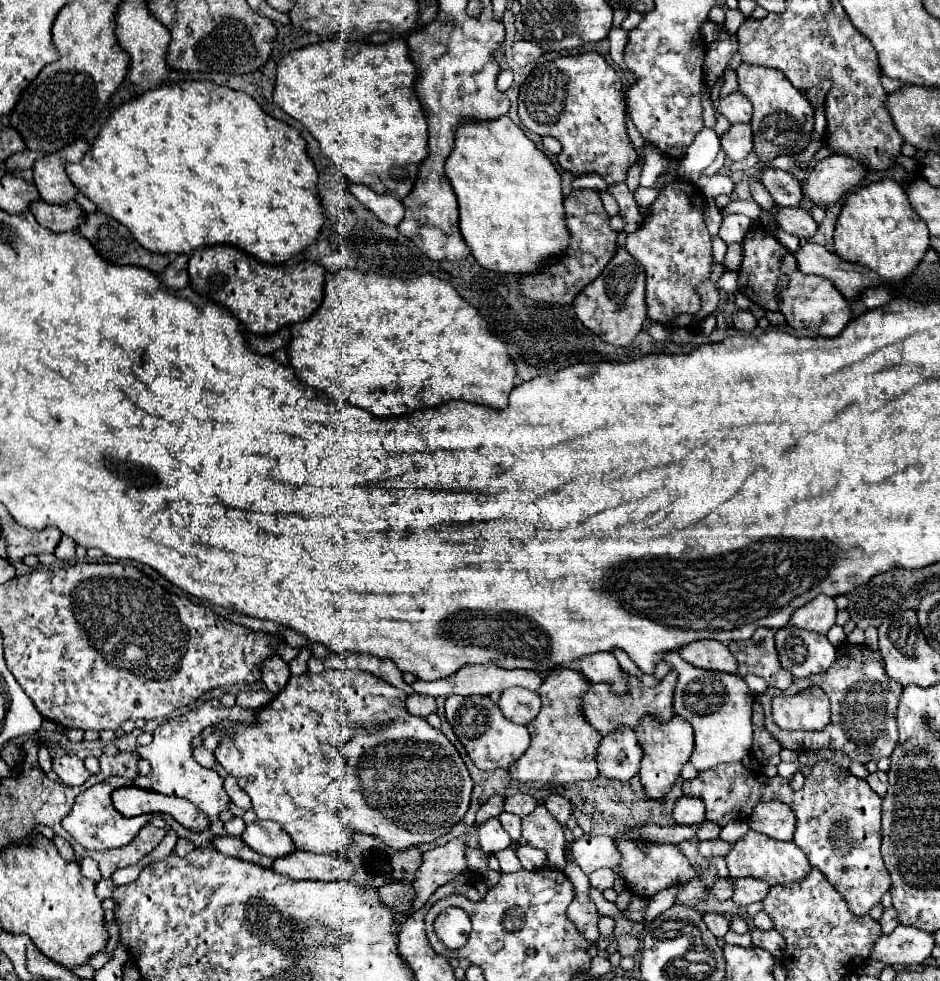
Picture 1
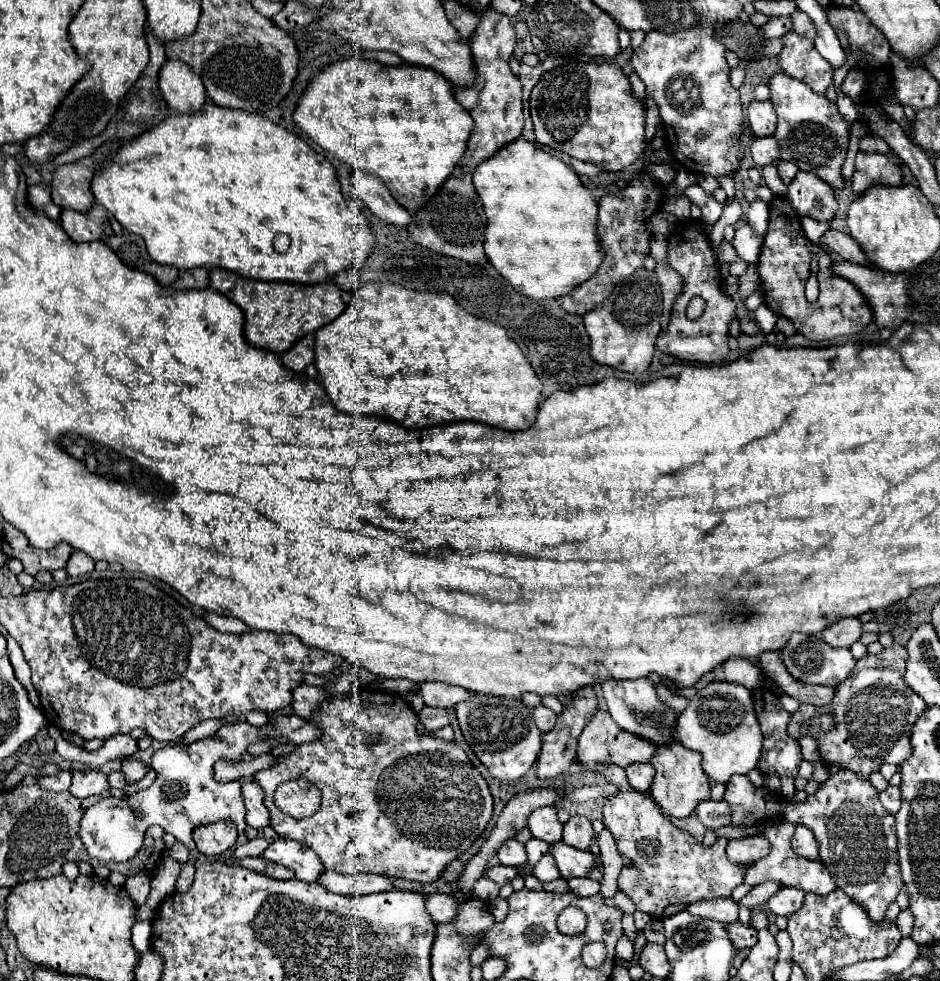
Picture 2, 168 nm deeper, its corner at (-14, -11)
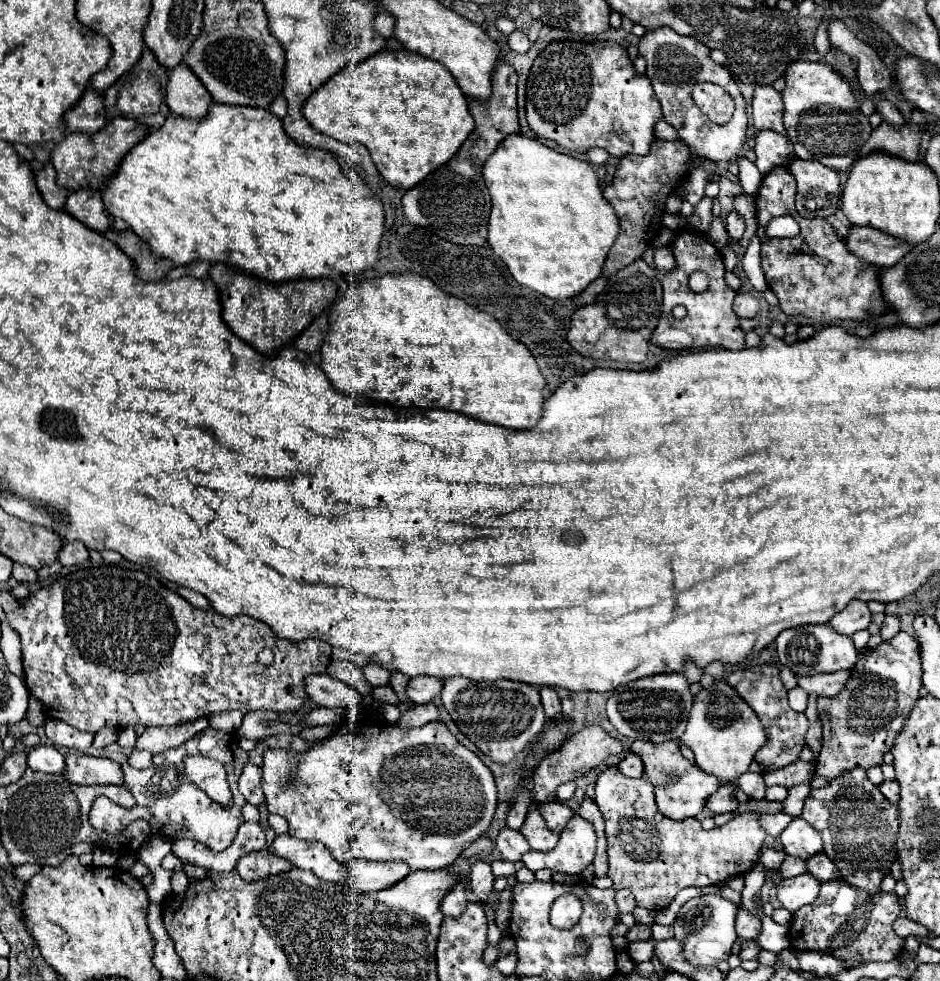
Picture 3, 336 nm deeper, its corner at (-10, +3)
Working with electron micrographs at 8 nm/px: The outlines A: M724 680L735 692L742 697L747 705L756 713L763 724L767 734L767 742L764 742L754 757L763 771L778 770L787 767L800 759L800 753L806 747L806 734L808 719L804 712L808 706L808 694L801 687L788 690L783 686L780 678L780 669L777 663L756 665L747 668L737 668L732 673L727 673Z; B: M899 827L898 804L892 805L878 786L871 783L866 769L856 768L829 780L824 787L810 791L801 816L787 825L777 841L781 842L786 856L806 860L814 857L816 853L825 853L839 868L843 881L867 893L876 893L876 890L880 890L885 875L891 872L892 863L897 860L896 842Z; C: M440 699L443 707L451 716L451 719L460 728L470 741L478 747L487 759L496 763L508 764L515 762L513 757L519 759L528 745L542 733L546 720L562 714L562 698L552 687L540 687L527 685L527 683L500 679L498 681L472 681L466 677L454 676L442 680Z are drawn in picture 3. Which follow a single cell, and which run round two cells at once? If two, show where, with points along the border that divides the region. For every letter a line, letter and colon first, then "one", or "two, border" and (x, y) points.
A: two, border (788, 690), (788, 704), (795, 711), (803, 713)
B: two, border (799, 816), (819, 833), (823, 843), (823, 851)
C: two, border (540, 688), (540, 703), (547, 718)

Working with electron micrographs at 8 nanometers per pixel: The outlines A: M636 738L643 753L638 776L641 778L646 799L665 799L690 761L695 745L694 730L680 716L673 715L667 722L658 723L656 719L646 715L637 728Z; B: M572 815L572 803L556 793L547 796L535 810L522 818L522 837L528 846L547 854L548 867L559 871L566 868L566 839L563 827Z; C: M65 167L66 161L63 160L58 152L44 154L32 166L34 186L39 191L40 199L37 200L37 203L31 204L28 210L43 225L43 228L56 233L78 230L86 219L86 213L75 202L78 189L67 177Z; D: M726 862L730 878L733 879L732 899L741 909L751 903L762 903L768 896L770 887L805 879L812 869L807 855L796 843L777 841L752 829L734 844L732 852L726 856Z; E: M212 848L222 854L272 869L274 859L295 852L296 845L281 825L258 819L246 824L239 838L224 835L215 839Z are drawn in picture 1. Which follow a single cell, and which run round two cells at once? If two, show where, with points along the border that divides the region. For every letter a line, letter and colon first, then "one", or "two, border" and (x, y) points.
A: one
B: two, border (541, 803), (551, 815), (562, 827)
C: two, border (39, 199), (48, 203), (59, 204), (74, 200)
D: two, border (733, 879), (740, 877), (764, 879), (770, 886)
E: two, border (239, 837), (255, 851), (274, 858)

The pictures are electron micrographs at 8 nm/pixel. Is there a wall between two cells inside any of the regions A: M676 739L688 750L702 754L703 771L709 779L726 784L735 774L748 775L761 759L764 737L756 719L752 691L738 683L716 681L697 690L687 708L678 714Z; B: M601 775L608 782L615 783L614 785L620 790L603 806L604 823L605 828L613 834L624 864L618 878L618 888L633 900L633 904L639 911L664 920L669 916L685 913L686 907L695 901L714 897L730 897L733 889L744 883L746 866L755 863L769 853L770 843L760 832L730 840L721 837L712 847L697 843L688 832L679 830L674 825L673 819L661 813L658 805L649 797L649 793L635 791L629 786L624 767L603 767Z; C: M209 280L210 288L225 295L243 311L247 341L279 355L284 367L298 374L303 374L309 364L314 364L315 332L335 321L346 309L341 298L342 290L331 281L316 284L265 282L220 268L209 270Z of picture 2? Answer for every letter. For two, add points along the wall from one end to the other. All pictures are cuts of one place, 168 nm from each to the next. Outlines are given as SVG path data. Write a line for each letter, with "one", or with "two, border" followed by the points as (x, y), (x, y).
A: one
B: two, border (728, 840), (725, 848), (726, 856), (731, 861), (745, 866)
C: two, border (313, 334), (309, 333), (302, 336), (279, 355)

